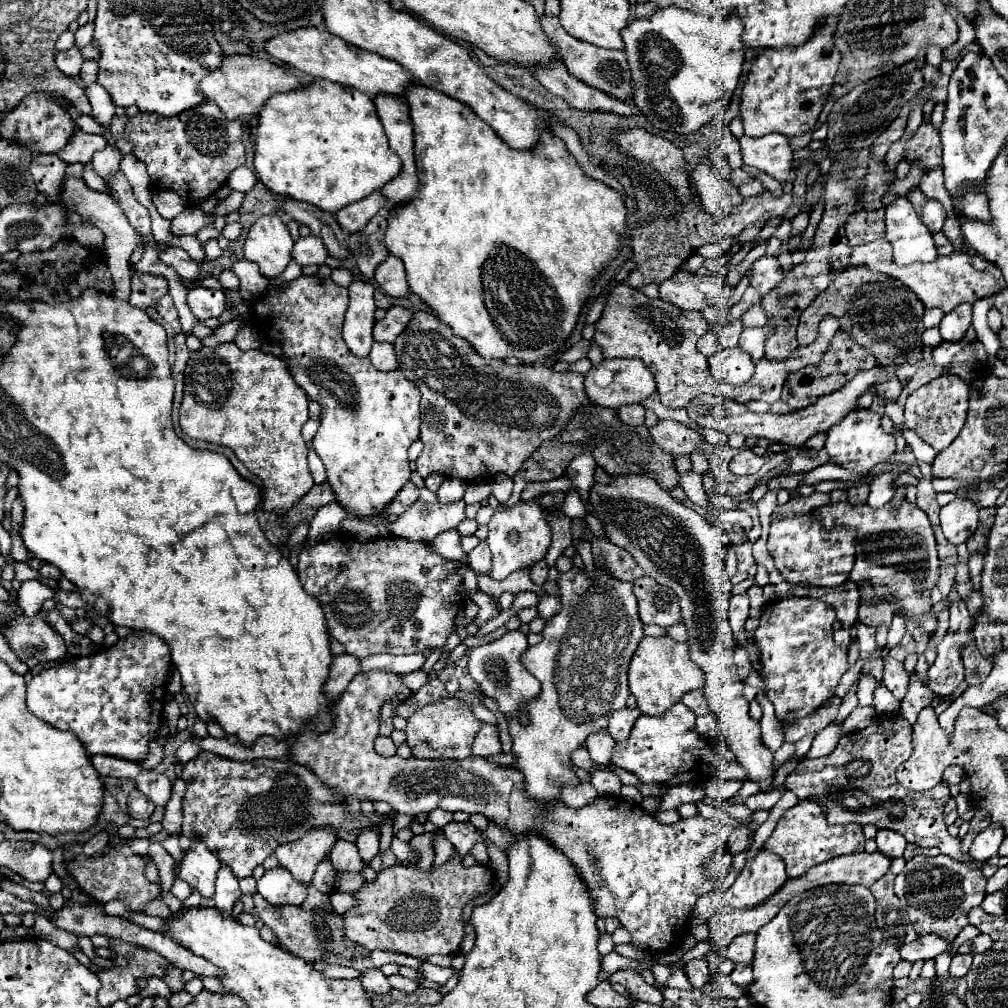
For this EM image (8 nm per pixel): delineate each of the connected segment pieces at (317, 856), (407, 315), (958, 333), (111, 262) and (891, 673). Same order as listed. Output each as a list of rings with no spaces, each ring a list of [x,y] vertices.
[[[312,829],[296,843],[286,843],[276,849],[276,857],[284,869],[292,873],[294,879],[306,887],[312,883],[316,865],[324,859],[328,849],[336,843],[336,833],[332,829]]]
[[[390,307],[386,311],[386,317],[382,321],[374,323],[374,339],[380,343],[394,343],[396,337],[400,335],[400,331],[404,331],[408,321],[412,319],[412,315],[414,313],[410,309]]]
[[[964,303],[964,305],[956,307],[956,311],[944,315],[944,319],[940,323],[940,335],[944,341],[956,343],[956,341],[964,339],[970,325],[972,325],[972,305]]]
[[[66,175],[64,183],[62,183],[60,197],[62,197],[62,201],[66,203],[66,207],[70,211],[82,215],[92,225],[96,225],[98,229],[104,231],[104,235],[106,235],[106,239],[104,239],[104,255],[106,255],[106,263],[108,263],[108,269],[110,269],[112,281],[114,281],[114,297],[120,299],[120,301],[129,301],[130,263],[128,261],[130,261],[130,255],[134,253],[134,249],[144,249],[144,241],[142,241],[140,233],[128,223],[124,211],[120,211],[120,205],[116,205],[114,199],[108,193],[88,189],[82,179]]]
[[[886,657],[884,659],[884,679],[882,679],[882,683],[894,693],[894,697],[898,701],[902,701],[906,697],[908,681],[910,681],[910,677],[908,677],[904,665],[900,661],[896,661],[896,659]]]

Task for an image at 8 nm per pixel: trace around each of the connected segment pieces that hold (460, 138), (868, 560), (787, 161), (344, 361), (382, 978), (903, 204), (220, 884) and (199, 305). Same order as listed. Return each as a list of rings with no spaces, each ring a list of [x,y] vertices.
[[[422,85],[408,95],[408,107],[410,117],[414,123],[414,155],[416,155],[416,167],[418,167],[418,179],[420,179],[420,193],[412,203],[406,203],[404,207],[392,209],[388,213],[388,229],[386,229],[386,249],[390,255],[402,259],[406,269],[406,279],[412,289],[434,313],[436,317],[446,323],[452,333],[460,339],[466,339],[472,349],[476,349],[478,355],[486,359],[518,359],[524,365],[534,365],[542,359],[548,359],[564,349],[566,341],[570,339],[578,315],[586,303],[586,299],[592,295],[592,287],[600,273],[616,259],[620,257],[618,251],[622,247],[622,233],[626,227],[626,203],[620,193],[616,193],[612,187],[586,177],[584,171],[578,167],[576,159],[568,153],[566,143],[556,137],[550,131],[544,131],[540,137],[540,143],[526,151],[514,151],[510,149],[496,133],[494,129],[476,117],[476,113],[456,101],[450,99],[444,93],[424,89]]]
[[[906,499],[898,507],[894,507],[894,503],[890,501],[880,509],[872,509],[870,505],[836,503],[812,511],[812,517],[820,519],[820,523],[824,523],[826,527],[846,525],[862,533],[862,557],[856,559],[856,571],[850,573],[848,581],[886,587],[886,591],[872,593],[874,601],[888,601],[894,613],[902,609],[902,615],[908,621],[914,621],[922,629],[922,633],[926,633],[928,637],[936,635],[938,617],[932,611],[930,593],[940,577],[940,561],[932,525],[928,521],[928,515],[918,505],[912,505]]]
[[[784,135],[742,137],[740,147],[746,165],[772,175],[780,183],[794,183],[796,167],[792,165],[792,149]]]
[[[298,277],[288,283],[286,289],[272,289],[262,295],[260,301],[252,305],[250,321],[266,337],[280,343],[284,355],[290,359],[290,373],[294,381],[308,393],[310,399],[322,405],[320,427],[312,439],[312,449],[322,459],[328,485],[336,495],[336,503],[344,507],[346,513],[356,517],[376,517],[396,499],[398,491],[410,481],[410,461],[408,447],[418,439],[420,429],[420,391],[408,381],[398,369],[390,373],[380,373],[372,367],[370,359],[360,359],[352,355],[342,339],[342,321],[348,307],[348,289],[338,287],[332,279],[324,283],[318,277]]]
[[[366,969],[366,971],[362,971],[360,983],[362,983],[362,987],[364,987],[368,993],[386,995],[386,993],[390,991],[390,983],[388,983],[386,975],[384,975],[380,969]]]
[[[898,197],[892,205],[886,207],[886,239],[892,243],[892,257],[896,265],[910,265],[910,263],[928,263],[938,257],[932,233],[924,223],[920,223],[920,217],[916,215],[912,203],[904,197]]]
[[[220,867],[218,879],[216,879],[216,895],[214,895],[216,909],[224,917],[232,917],[232,909],[234,909],[236,901],[240,899],[240,895],[242,895],[242,891],[240,891],[238,881],[232,875],[232,871],[228,871],[228,867]]]
[[[192,287],[188,289],[188,307],[194,313],[196,319],[204,321],[210,317],[220,317],[222,311],[226,309],[224,293],[222,291],[212,291],[206,287]]]

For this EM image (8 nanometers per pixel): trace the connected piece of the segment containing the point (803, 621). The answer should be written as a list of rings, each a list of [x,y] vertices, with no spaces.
[[[790,597],[766,605],[754,637],[762,647],[762,675],[778,721],[798,721],[834,697],[834,689],[848,669],[846,651],[832,639],[834,621],[834,609],[822,599]]]

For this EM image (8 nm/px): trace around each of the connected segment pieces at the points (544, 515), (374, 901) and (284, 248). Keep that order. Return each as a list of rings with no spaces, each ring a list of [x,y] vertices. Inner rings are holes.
[[[534,497],[528,503],[516,503],[514,507],[496,511],[492,517],[492,521],[488,523],[490,533],[488,533],[488,547],[492,553],[492,573],[490,577],[494,581],[502,581],[506,579],[510,573],[520,571],[520,569],[530,569],[534,563],[542,561],[548,553],[548,547],[552,543],[552,529],[548,523],[548,509],[544,509],[540,505],[540,497]],[[510,531],[518,533],[516,541],[510,541],[508,535]]]
[[[454,853],[442,867],[418,871],[406,865],[394,865],[378,873],[376,883],[366,883],[358,893],[358,905],[344,915],[344,935],[366,947],[404,953],[426,961],[430,955],[456,955],[464,939],[462,909],[470,899],[486,895],[492,889],[494,873],[488,865],[462,867]]]
[[[264,215],[248,231],[244,257],[256,263],[266,279],[274,279],[290,263],[292,245],[286,223],[278,215]]]

